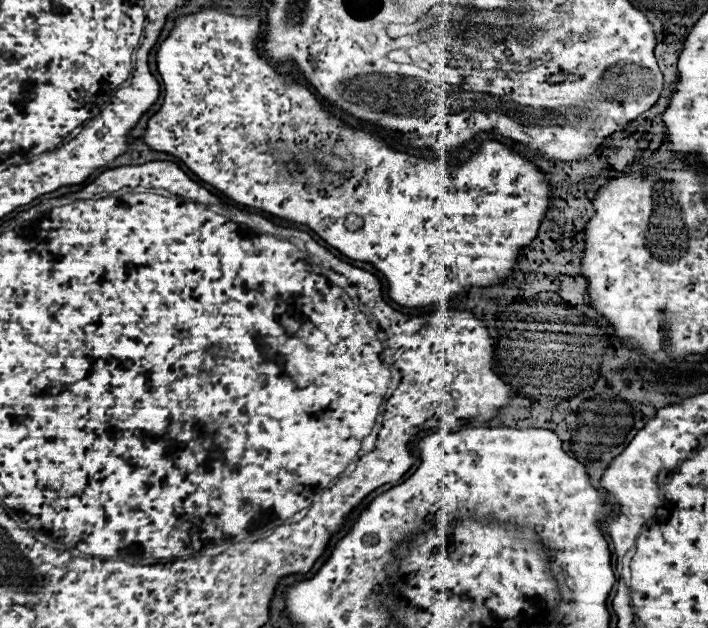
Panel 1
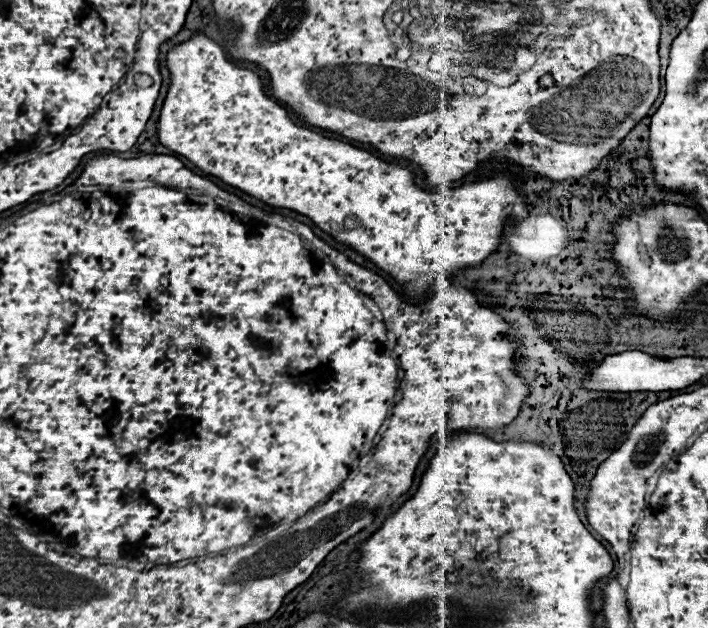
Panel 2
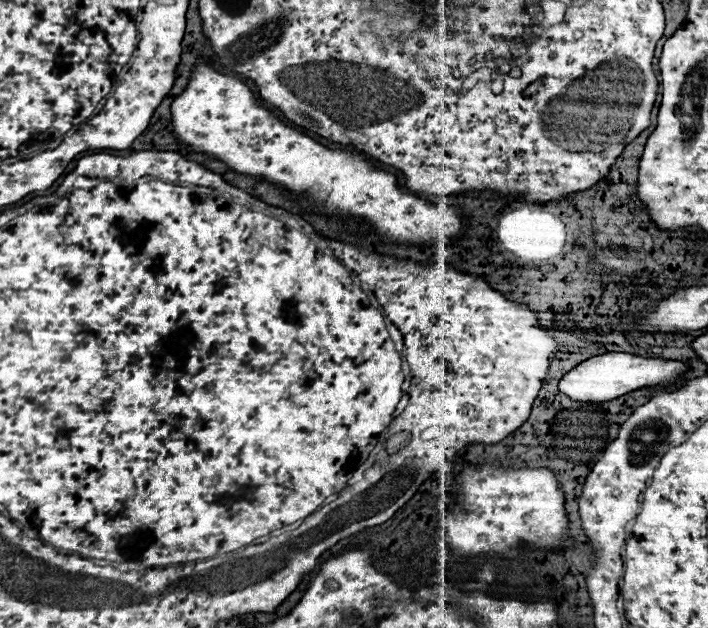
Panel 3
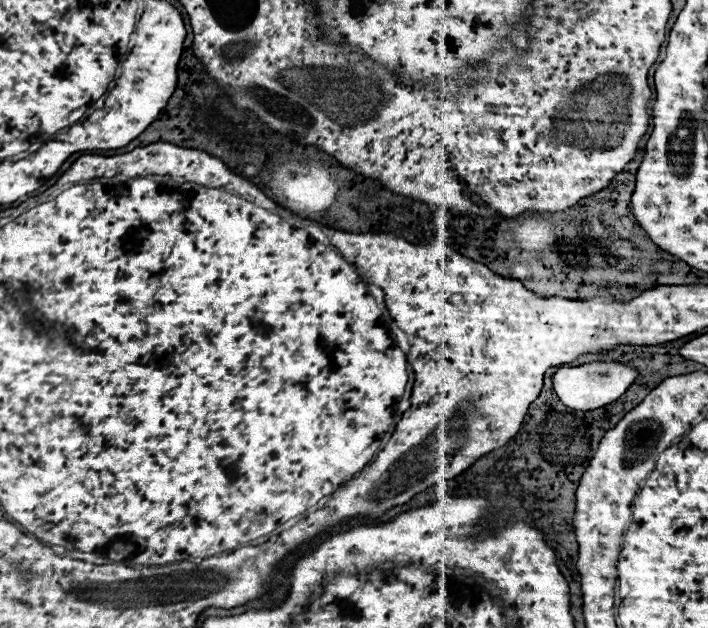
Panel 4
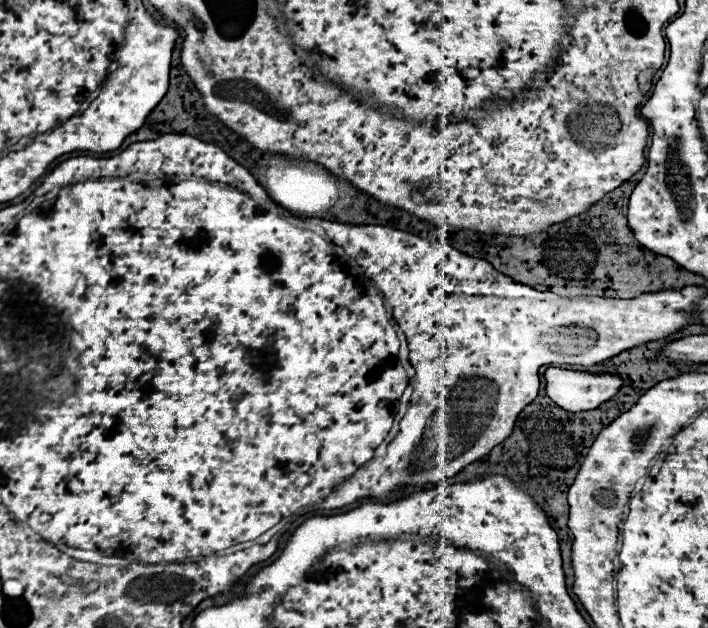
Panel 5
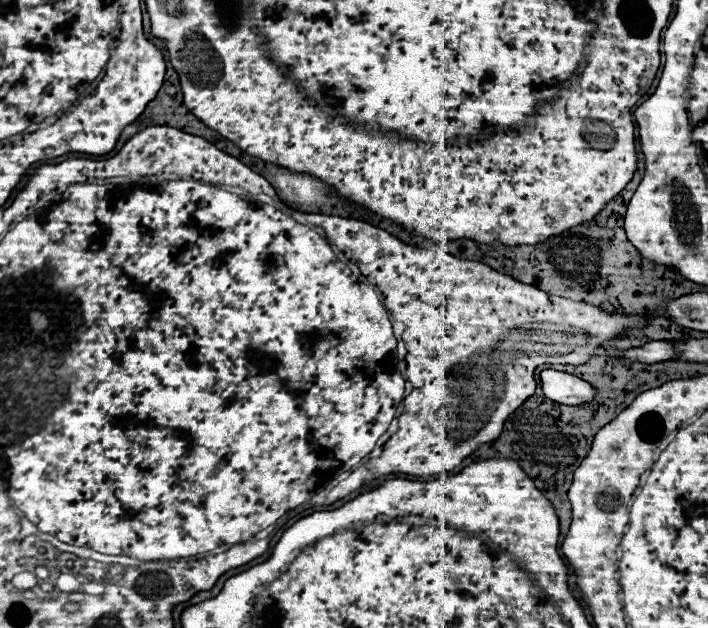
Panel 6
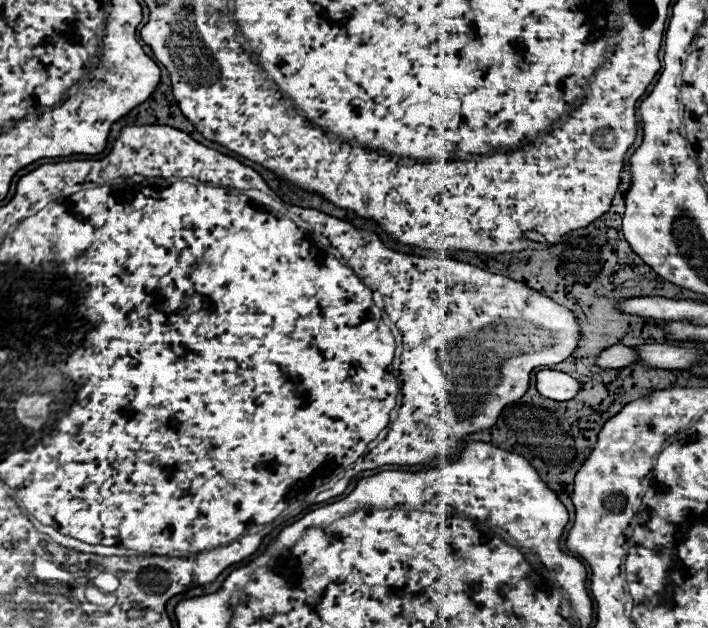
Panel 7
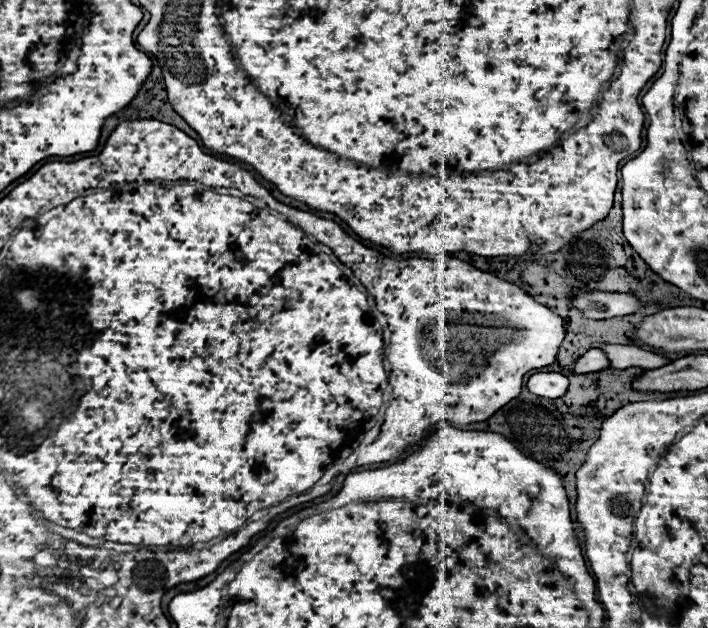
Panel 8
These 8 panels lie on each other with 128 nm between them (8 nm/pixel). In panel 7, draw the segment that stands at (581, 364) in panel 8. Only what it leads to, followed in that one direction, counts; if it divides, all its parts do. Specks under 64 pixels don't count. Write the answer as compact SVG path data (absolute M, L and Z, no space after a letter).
M610 346L606 350L602 350L596 358L596 366L600 366L602 370L618 370L620 366L630 366L636 362L636 354L630 346Z

